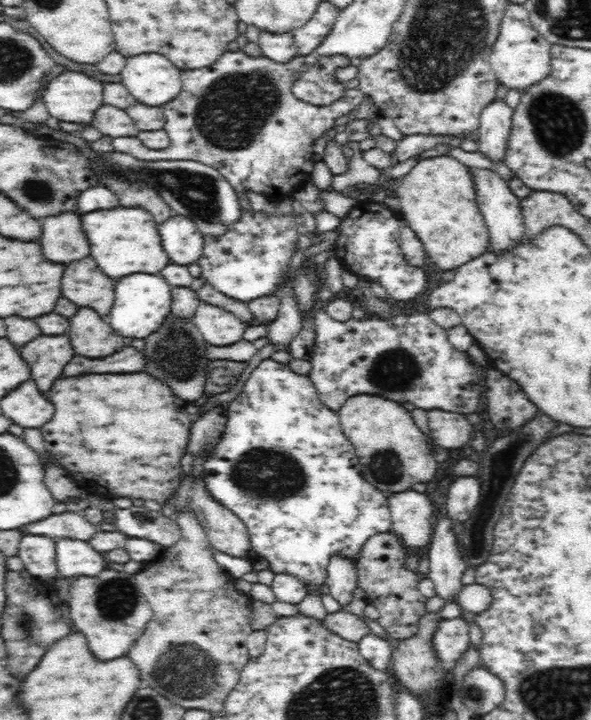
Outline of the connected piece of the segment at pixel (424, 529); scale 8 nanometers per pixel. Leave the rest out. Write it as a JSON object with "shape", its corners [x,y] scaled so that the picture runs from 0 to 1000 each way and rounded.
{"shape":[[[695,678],[680,685],[653,688],[665,725],[662,738],[673,742],[680,753],[694,761],[726,761],[734,728],[734,706],[728,692]]]}

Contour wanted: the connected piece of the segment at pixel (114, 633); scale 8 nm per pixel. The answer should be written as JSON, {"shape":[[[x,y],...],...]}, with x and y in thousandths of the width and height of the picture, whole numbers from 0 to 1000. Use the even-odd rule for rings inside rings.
{"shape":[[[178,790],[159,803],[125,804],[118,817],[115,857],[124,875],[135,875],[149,886],[149,897],[166,917],[190,917],[213,911],[227,889],[244,878],[257,861],[259,847],[247,829],[234,819],[227,800],[213,794]]]}

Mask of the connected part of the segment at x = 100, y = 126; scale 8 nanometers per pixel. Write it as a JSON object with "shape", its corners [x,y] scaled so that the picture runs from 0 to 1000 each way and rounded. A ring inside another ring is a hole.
{"shape":[[[178,143],[174,150],[162,156],[159,167],[152,172],[162,176],[173,186],[190,192],[208,189],[230,192],[235,182],[212,153]]]}

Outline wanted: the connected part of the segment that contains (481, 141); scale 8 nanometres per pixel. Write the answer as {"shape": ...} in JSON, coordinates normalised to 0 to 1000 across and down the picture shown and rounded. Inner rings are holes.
{"shape":[[[853,139],[832,142],[812,157],[810,176],[802,183],[809,192],[809,211],[836,225],[853,224],[854,204],[866,181],[868,153]]]}

